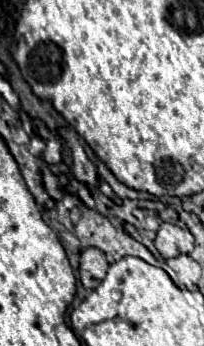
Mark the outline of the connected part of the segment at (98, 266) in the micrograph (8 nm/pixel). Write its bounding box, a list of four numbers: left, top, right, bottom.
[79,248,107,290]

